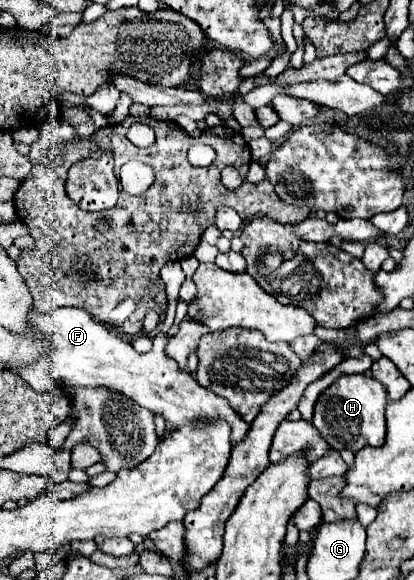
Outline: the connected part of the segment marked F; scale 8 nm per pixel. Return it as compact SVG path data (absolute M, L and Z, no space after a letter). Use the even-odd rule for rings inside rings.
M167 263L161 269L161 277L167 285L167 299L169 301L166 317L161 326L161 333L153 341L153 349L149 353L139 355L131 343L119 335L113 335L107 331L105 325L91 319L87 311L81 309L57 309L53 313L41 313L33 309L33 323L35 327L53 343L53 371L57 379L63 379L65 385L83 385L83 387L105 387L109 391L117 391L125 395L127 399L133 399L137 405L149 409L151 413L159 413L165 417L165 421L173 427L181 427L181 423L191 423L193 419L207 417L215 419L221 415L231 427L231 443L239 443L243 435L249 431L249 423L245 423L239 415L231 411L231 407L221 399L219 395L213 395L213 391L201 387L189 373L181 371L177 363L173 363L169 357L165 357L165 345L167 345L167 331L174 323L176 312L177 291L185 281L185 273L179 265Z

